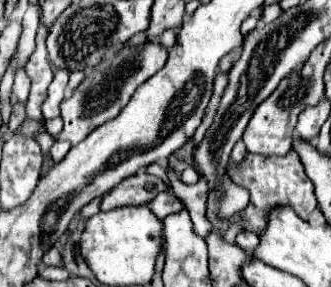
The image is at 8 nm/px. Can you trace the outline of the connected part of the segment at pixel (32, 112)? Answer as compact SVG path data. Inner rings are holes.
M40 26L38 28L38 36L36 36L36 50L34 54L30 56L28 64L26 64L26 72L32 80L32 86L30 86L30 96L26 104L26 113L29 118L35 120L43 119L41 113L41 105L46 98L46 90L48 90L48 84L52 82L52 68L50 68L50 62L48 62L48 56L46 56L46 46L44 46L44 40L46 40L46 28Z

